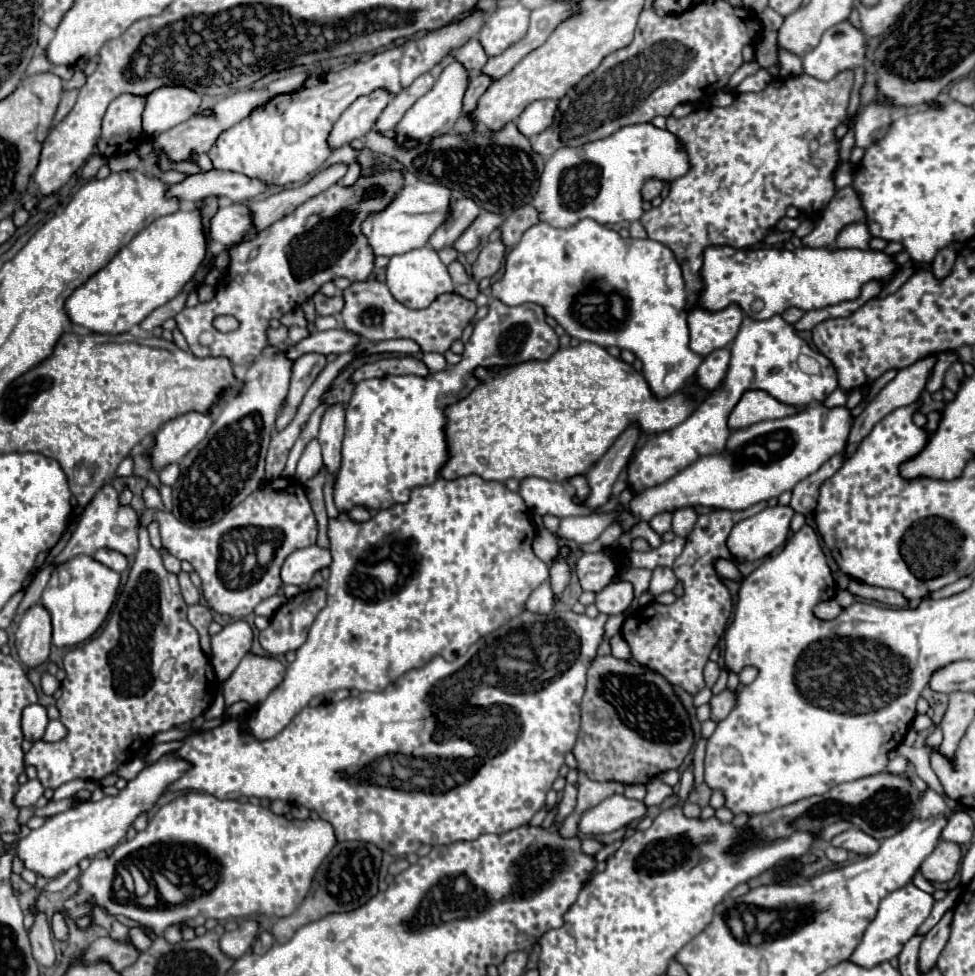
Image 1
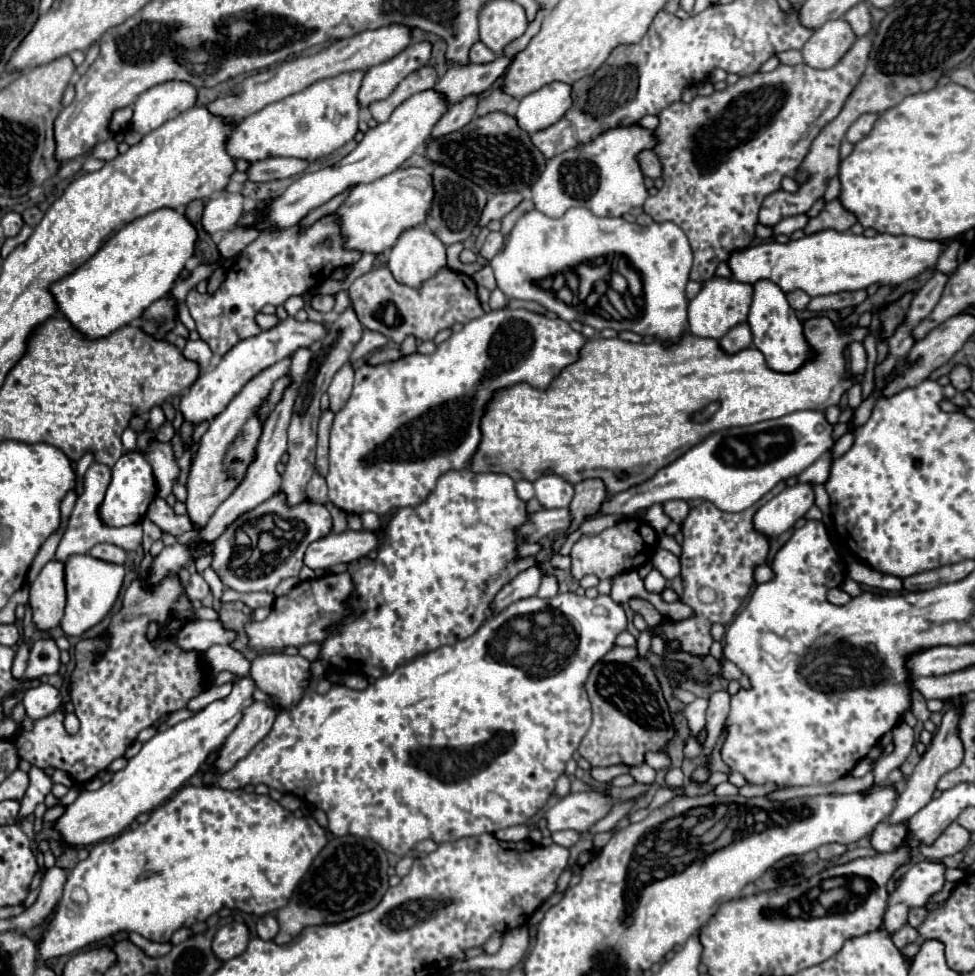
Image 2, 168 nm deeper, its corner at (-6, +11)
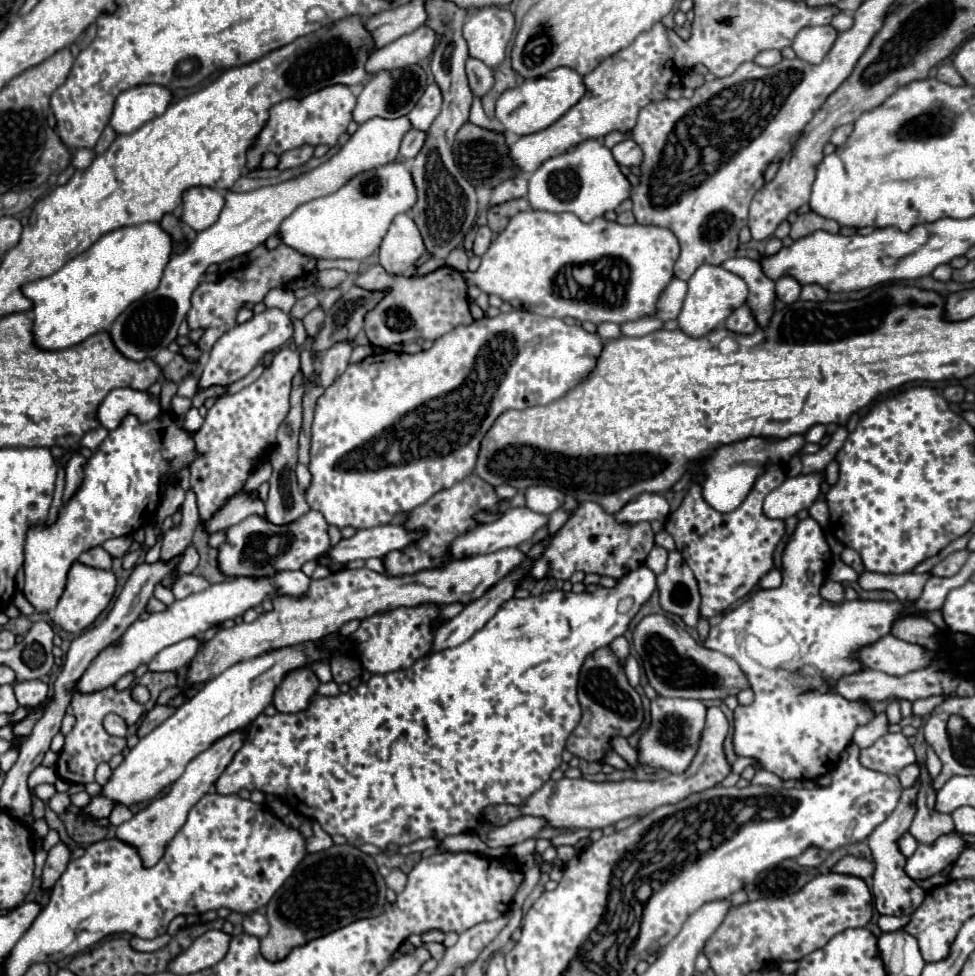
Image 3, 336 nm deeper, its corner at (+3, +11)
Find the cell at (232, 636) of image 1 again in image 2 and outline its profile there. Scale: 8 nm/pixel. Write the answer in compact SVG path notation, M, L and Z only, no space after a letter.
M195 621L185 625L179 633L181 649L195 649L205 653L211 645L229 645L237 639L233 629L227 629L221 621Z

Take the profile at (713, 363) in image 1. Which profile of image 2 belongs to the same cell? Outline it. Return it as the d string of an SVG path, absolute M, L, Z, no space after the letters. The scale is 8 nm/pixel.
M745 323L745 325L737 325L737 327L733 327L725 337L721 337L719 345L721 345L721 349L723 349L725 353L729 353L729 355L735 355L735 353L747 349L747 347L751 345L749 325Z

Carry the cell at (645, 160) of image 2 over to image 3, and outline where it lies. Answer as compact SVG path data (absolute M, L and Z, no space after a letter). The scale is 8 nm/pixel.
M626 139L626 141L620 141L620 143L616 143L612 147L612 157L616 159L616 163L626 165L626 167L640 165L640 161L642 161L642 149L632 139Z

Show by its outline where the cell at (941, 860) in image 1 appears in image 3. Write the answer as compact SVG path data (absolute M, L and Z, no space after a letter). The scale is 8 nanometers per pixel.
M920 763L920 789L916 799L916 815L910 825L910 833L920 843L932 843L940 833L952 833L954 821L950 815L936 811L936 791L932 787L932 777L924 763Z

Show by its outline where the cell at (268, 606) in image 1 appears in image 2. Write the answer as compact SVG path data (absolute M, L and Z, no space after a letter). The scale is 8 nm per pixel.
M237 593L237 599L241 599L247 607L257 609L260 607L271 607L275 601L273 593Z

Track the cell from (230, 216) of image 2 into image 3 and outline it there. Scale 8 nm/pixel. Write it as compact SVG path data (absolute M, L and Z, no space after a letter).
M190 187L182 195L180 219L194 231L208 229L224 207L224 195L210 187Z

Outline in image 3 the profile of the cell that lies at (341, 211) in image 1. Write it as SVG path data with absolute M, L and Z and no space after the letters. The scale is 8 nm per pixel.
M260 245L248 257L250 263L246 269L242 269L242 273L228 273L216 283L202 281L196 293L192 295L192 309L188 311L186 321L190 329L200 329L200 327L204 329L204 335L198 341L202 353L208 353L212 345L218 341L218 337L236 325L236 313L244 303L260 303L270 289L284 287L288 281L308 275L310 271L314 271L316 263L308 261L308 257L300 257L300 253L292 253L292 249L284 249L284 245L278 245L272 251Z

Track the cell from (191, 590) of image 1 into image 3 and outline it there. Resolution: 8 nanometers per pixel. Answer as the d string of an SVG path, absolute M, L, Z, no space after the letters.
M182 575L178 577L178 581L172 585L172 593L176 599L184 599L192 593L198 593L198 591L204 591L210 583L204 579L204 577L198 577L198 575Z

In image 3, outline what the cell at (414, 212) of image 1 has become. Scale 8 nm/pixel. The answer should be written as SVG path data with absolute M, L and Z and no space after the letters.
M388 163L374 171L362 171L336 193L312 199L288 215L276 237L294 251L314 259L366 259L378 247L388 225L398 213L406 213L416 203L416 187L404 163Z

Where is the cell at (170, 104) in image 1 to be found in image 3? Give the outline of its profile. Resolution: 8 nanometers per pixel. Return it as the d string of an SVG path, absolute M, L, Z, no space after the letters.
M136 85L122 91L112 109L110 125L116 133L134 133L152 117L164 113L170 103L170 91L162 85Z

